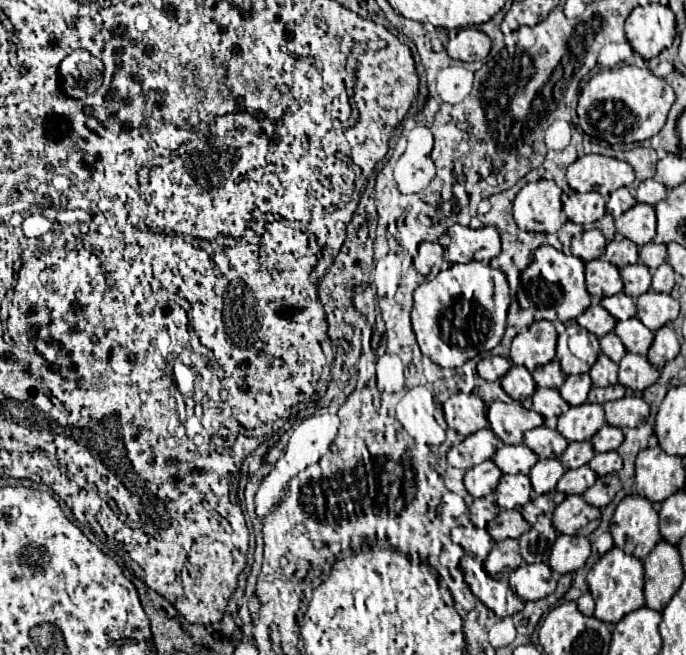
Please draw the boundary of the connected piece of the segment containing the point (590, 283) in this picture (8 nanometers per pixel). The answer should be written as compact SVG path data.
M595 258L585 264L585 280L587 280L587 292L593 296L595 302L619 294L623 290L619 270L601 258Z

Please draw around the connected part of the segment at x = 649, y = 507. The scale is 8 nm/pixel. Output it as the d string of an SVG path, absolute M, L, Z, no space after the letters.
M625 496L613 512L609 526L615 546L645 558L661 540L659 514L655 504L645 496Z

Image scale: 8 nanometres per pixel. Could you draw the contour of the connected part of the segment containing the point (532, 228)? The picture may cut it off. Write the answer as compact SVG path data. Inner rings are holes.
M537 180L525 184L513 200L513 218L521 230L527 232L557 232L565 224L565 216L561 210L559 218L559 186L553 180Z

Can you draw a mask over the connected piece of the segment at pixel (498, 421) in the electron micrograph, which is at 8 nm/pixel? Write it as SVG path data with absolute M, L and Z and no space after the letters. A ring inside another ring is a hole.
M491 402L487 408L487 420L503 444L521 444L523 432L543 424L543 416L523 408L519 402Z

